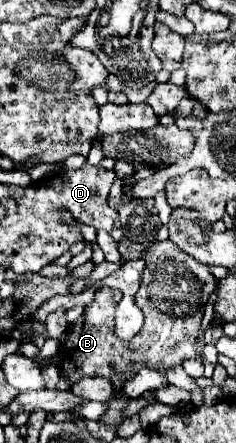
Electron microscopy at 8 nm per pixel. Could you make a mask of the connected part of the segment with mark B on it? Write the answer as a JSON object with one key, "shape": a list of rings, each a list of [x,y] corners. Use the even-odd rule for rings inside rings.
{"shape":[[[169,240],[151,244],[151,248],[145,254],[145,262],[147,262],[147,266],[145,266],[145,272],[147,272],[145,286],[141,286],[139,294],[137,294],[137,306],[145,314],[145,324],[143,324],[141,332],[135,334],[129,342],[123,342],[113,334],[115,332],[115,328],[113,328],[113,316],[115,314],[113,312],[115,312],[115,306],[121,300],[121,292],[113,290],[113,288],[99,288],[97,294],[95,294],[93,304],[89,304],[85,308],[85,314],[69,328],[67,340],[59,348],[59,350],[63,350],[63,354],[61,354],[61,374],[71,374],[71,382],[75,382],[75,378],[79,378],[79,376],[107,376],[107,378],[111,378],[113,388],[121,398],[107,402],[109,412],[101,420],[105,424],[113,424],[113,426],[119,426],[123,422],[121,420],[121,410],[129,404],[129,398],[121,392],[123,380],[117,376],[117,372],[127,372],[127,364],[133,364],[135,368],[141,368],[147,362],[151,368],[173,368],[173,366],[181,366],[183,358],[197,358],[199,352],[195,350],[195,338],[197,338],[197,332],[199,332],[199,326],[201,326],[203,306],[205,306],[209,294],[215,290],[215,278],[211,276],[207,266],[197,264],[197,260],[193,260],[191,256],[185,256],[183,250],[173,246],[173,242],[169,242]]]}

